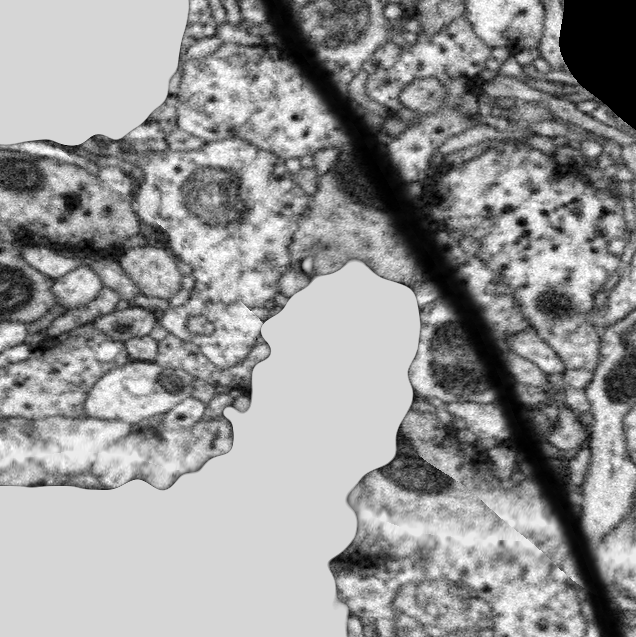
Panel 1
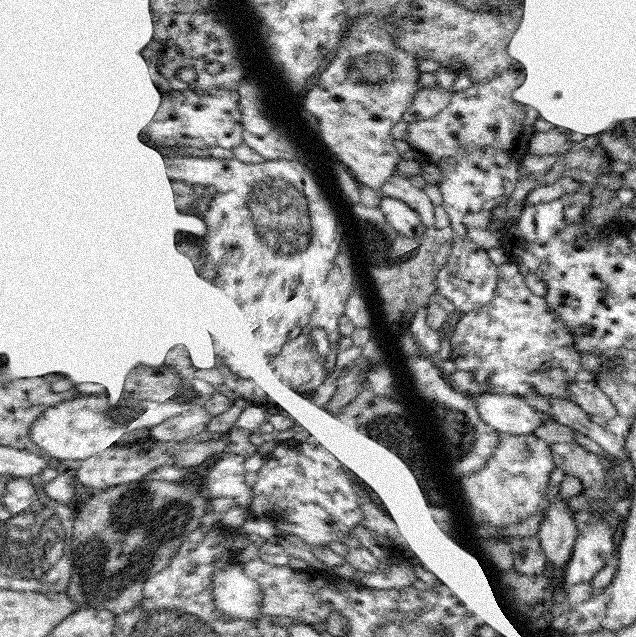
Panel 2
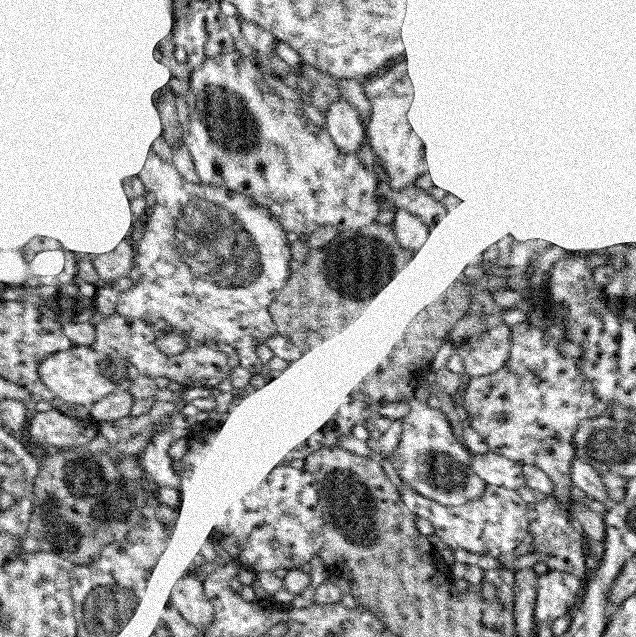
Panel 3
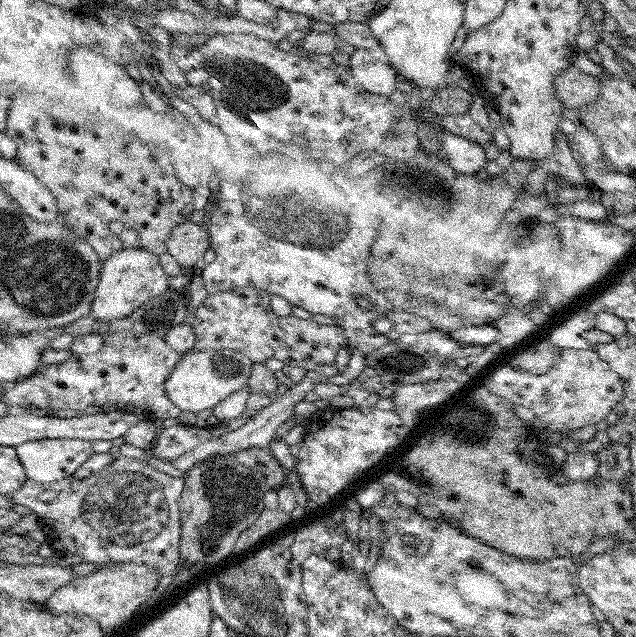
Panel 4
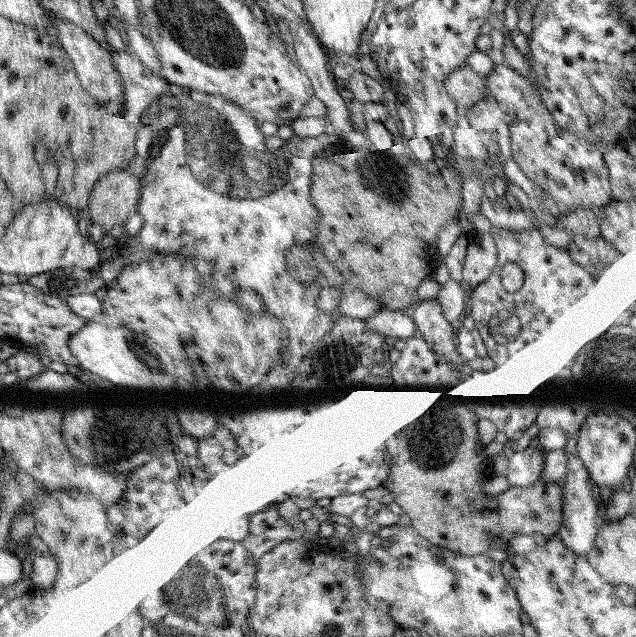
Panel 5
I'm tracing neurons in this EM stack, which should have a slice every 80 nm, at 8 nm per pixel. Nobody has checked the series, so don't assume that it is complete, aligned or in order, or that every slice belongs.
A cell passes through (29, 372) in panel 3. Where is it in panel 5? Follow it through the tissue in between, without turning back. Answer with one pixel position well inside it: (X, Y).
(16, 315)

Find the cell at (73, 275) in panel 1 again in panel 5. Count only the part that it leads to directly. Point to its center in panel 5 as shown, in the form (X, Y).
(38, 244)

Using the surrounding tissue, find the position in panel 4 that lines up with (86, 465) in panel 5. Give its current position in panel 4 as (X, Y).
(198, 555)

